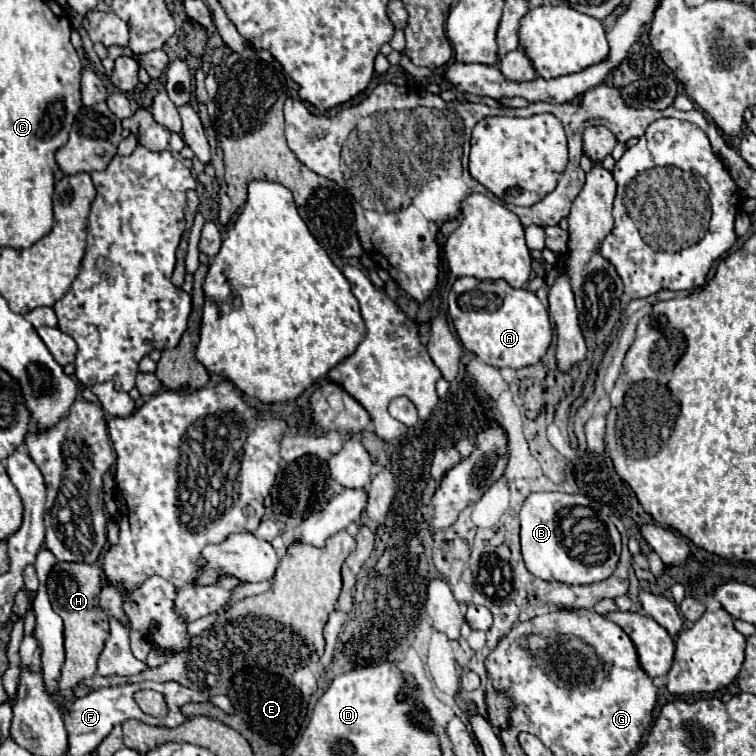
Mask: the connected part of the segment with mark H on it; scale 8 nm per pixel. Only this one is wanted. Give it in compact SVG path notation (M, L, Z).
M55 563L47 577L47 595L53 611L63 619L65 637L65 663L57 679L59 689L71 689L81 679L93 677L97 671L97 657L107 639L107 615L99 607L101 593L101 567L87 563Z

